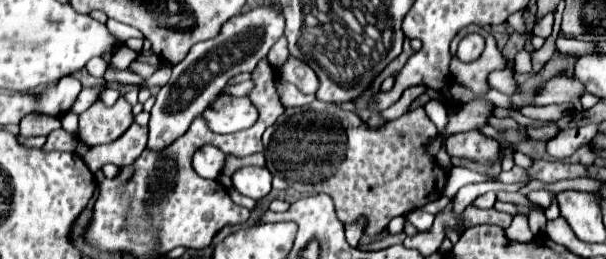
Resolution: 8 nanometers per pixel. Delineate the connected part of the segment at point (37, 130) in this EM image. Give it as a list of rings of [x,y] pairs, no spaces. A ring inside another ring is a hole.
[[[31,113],[29,117],[23,117],[23,121],[19,123],[19,135],[21,137],[41,137],[41,135],[49,135],[51,131],[61,127],[61,119],[53,117],[53,115],[35,115]]]

